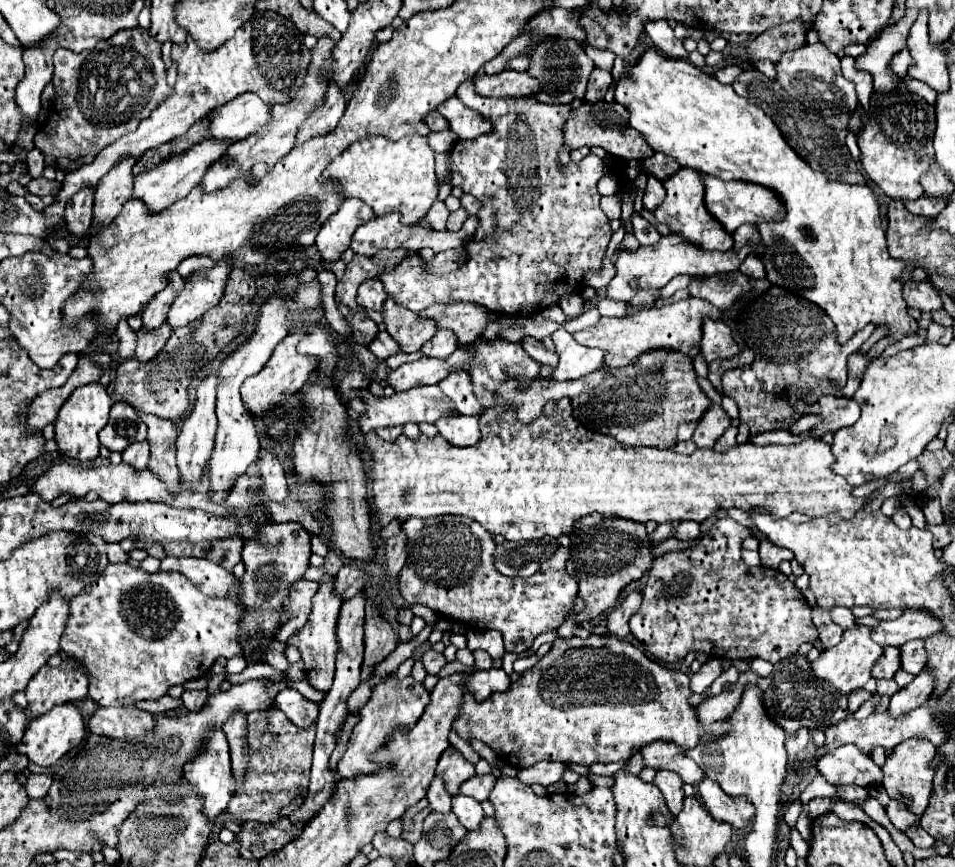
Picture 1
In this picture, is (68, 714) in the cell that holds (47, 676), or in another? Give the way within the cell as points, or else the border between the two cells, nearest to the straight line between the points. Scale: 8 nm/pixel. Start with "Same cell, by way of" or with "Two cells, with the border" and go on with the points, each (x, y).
Two cells, with the border (28, 720), (38, 718), (40, 717), (40, 715), (47, 713), (48, 711), (50, 711), (51, 708), (55, 707), (55, 704), (70, 703)

